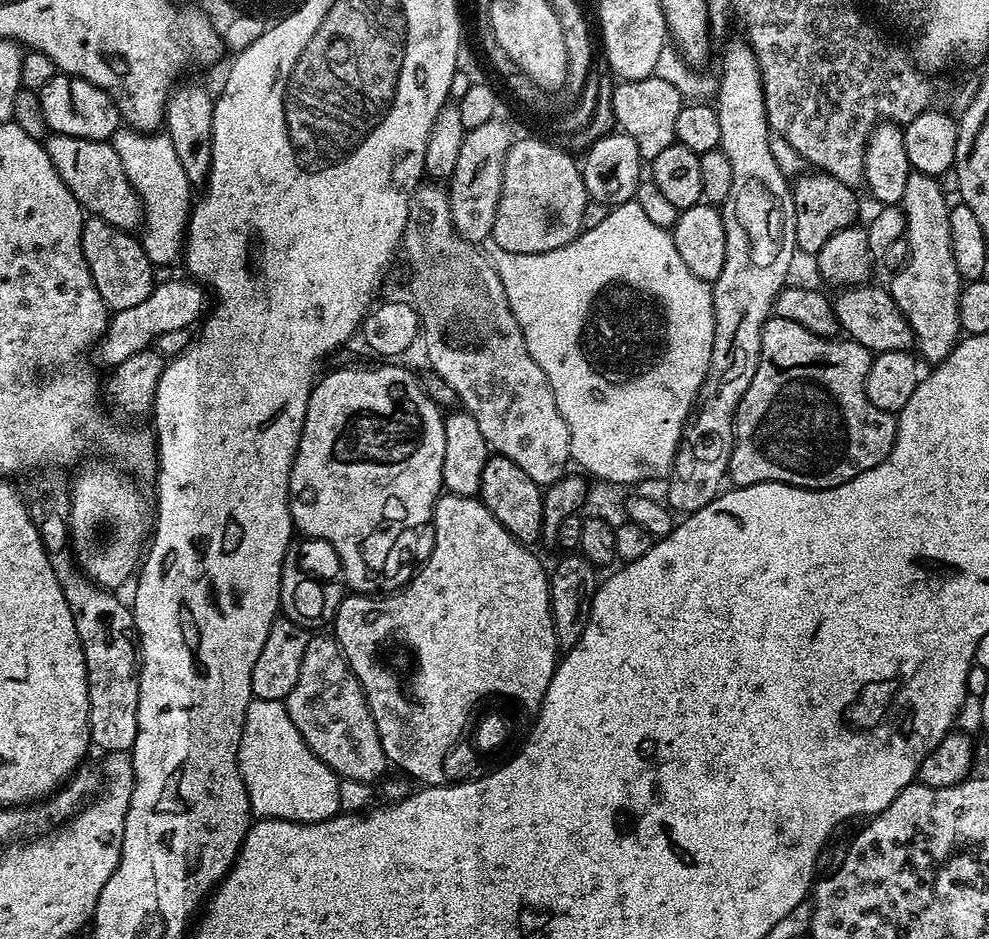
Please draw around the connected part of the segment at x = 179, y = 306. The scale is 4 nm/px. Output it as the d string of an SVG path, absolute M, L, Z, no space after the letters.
M192 278L183 279L164 280L161 284L159 281L153 287L150 298L138 302L138 306L112 312L108 329L100 335L91 349L93 358L98 363L105 364L105 369L111 370L116 365L126 362L130 354L138 354L143 348L149 347L162 334L170 334L170 330L191 329L205 315L210 296L205 285Z

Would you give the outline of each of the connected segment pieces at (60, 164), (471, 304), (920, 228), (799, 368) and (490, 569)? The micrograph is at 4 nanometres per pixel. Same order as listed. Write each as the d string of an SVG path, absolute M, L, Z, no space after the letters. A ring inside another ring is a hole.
M54 132L43 141L43 146L46 154L50 154L50 162L54 162L54 170L58 170L62 182L66 182L70 194L74 194L85 213L100 216L125 230L141 227L144 206L130 178L126 178L126 170L122 170L122 158L113 150L111 143Z
M424 182L417 188L412 201L410 202L410 214L406 218L406 230L402 241L402 252L408 255L408 264L412 267L412 296L411 303L415 304L416 311L420 313L420 323L422 325L422 345L428 351L428 364L432 367L435 375L442 377L447 384L456 392L459 403L463 411L468 412L478 422L478 430L482 430L482 438L486 438L489 449L493 453L505 456L514 461L526 474L530 474L532 481L541 486L547 486L560 479L569 471L570 465L570 430L566 418L558 410L558 402L554 402L554 390L538 362L530 356L530 350L526 350L526 338L514 318L514 314L508 305L506 290L502 290L502 282L498 278L496 268L483 251L479 252L477 245L473 241L466 239L456 231L456 223L450 210L450 198L448 189L440 182Z
M912 171L910 178L906 178L906 194L902 201L902 209L907 224L906 239L908 241L908 257L904 263L895 269L896 276L890 283L890 291L898 310L910 322L914 348L921 357L929 360L929 365L935 366L952 352L952 348L961 339L960 327L960 290L962 277L958 266L954 262L954 250L950 242L950 200L944 197L940 189L941 181L934 176L927 176L921 172Z
M775 315L764 323L758 370L754 370L754 378L750 382L746 394L738 402L736 411L736 444L732 448L728 463L728 476L733 485L745 488L751 484L778 482L779 484L793 484L796 488L837 488L840 484L858 478L858 474L878 466L878 462L882 462L892 453L892 447L896 441L897 417L891 412L878 410L866 398L866 374L872 365L873 353L856 340L840 339L819 336L806 330L806 326L798 326L798 322L790 322L786 318L778 318Z
M441 495L437 499L436 509L432 512L431 526L436 535L432 553L423 564L415 569L412 579L403 588L395 589L387 594L345 595L344 601L336 611L334 635L350 670L358 678L366 694L366 702L370 706L374 726L378 726L378 738L382 742L382 750L386 754L389 765L397 764L405 772L401 772L405 777L413 781L414 779L421 780L419 782L421 785L443 786L473 779L493 767L494 761L488 757L492 748L484 744L487 740L496 747L497 761L504 762L509 759L508 747L516 743L519 745L526 729L535 724L537 716L540 715L544 695L550 686L550 678L558 663L558 645L552 621L552 599L548 593L549 573L546 568L544 572L539 558L532 553L533 549L515 540L504 529L502 522L498 522L498 518L490 514L490 510L479 498ZM484 720L504 720L504 724L494 725L492 733L487 736L488 724Z

